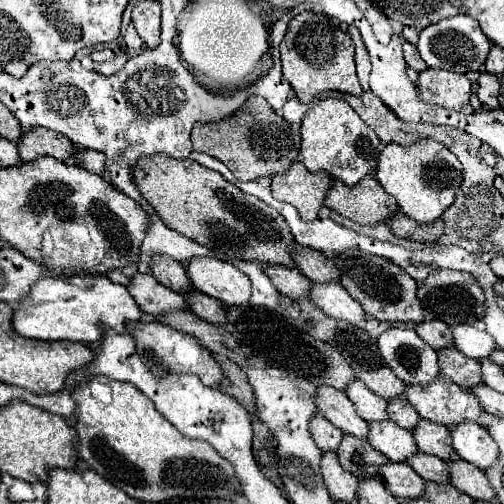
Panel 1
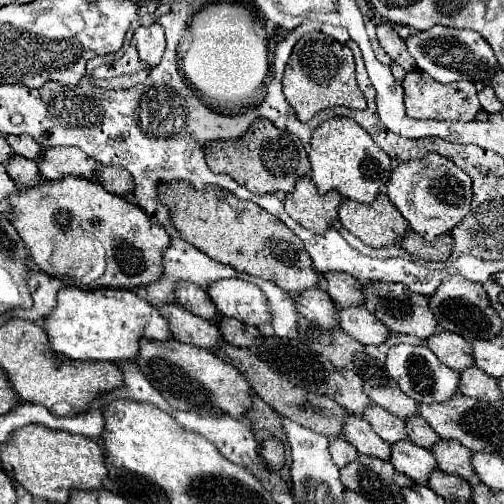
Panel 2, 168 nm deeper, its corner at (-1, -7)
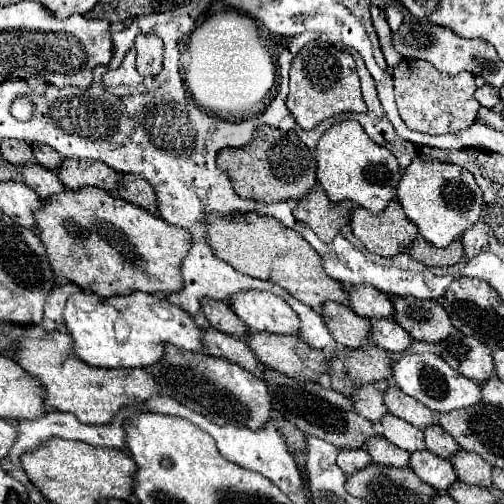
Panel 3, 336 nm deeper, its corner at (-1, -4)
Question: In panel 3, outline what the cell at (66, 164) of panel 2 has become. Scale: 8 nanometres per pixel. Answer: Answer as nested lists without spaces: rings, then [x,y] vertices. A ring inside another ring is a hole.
[[[64,160],[64,164],[58,170],[58,176],[62,184],[68,190],[80,190],[86,186],[102,188],[102,190],[114,190],[118,186],[120,174],[106,166],[104,162],[94,160]]]

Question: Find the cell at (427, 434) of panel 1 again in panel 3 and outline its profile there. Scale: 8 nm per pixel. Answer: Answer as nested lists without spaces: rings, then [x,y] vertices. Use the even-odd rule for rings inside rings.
[[[460,450],[456,456],[450,458],[450,462],[458,474],[458,480],[480,488],[494,488],[492,466],[486,460],[482,460],[478,454]]]

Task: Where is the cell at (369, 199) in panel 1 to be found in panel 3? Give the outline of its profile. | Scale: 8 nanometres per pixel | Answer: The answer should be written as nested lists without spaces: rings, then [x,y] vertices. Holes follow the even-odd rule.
[[[392,200],[380,216],[364,208],[352,210],[350,228],[372,254],[386,258],[406,252],[418,236],[418,228],[406,218],[398,200]]]

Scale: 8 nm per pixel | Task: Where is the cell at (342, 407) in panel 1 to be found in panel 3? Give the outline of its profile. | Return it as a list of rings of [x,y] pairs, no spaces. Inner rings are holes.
[[[384,436],[370,438],[366,444],[368,444],[366,450],[370,452],[376,464],[394,466],[394,468],[406,468],[410,464],[410,454],[406,450],[400,450],[398,446],[392,446]]]

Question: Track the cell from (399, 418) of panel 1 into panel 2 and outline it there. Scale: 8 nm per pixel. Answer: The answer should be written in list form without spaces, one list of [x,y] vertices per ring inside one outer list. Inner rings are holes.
[[[412,415],[408,419],[404,419],[406,431],[408,431],[408,439],[420,447],[430,449],[440,437],[434,433],[434,429],[420,417],[420,415]]]

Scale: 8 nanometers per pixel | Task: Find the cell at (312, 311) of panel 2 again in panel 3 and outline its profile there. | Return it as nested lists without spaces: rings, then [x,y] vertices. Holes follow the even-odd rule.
[[[326,302],[322,316],[330,334],[338,344],[346,348],[360,348],[368,342],[372,324],[368,318],[358,316],[350,306]]]

